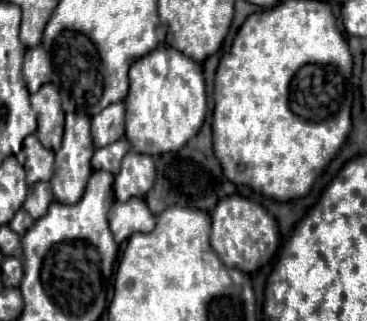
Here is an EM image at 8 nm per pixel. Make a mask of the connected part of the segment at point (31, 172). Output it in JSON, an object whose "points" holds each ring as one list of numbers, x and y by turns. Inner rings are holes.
{"points":[[30,135,24,139,22,151,26,155,24,169,26,169,26,181,28,185,34,185,38,181,50,181,54,173,54,153,36,139,36,135]]}

